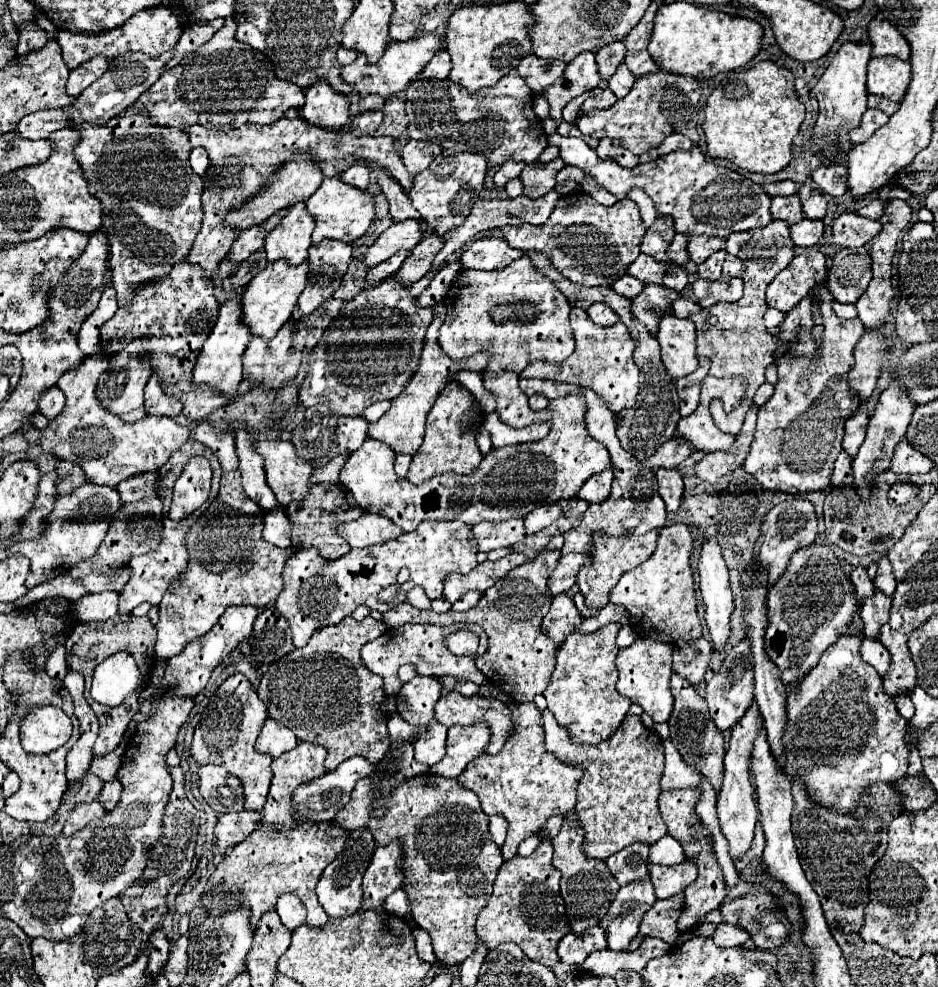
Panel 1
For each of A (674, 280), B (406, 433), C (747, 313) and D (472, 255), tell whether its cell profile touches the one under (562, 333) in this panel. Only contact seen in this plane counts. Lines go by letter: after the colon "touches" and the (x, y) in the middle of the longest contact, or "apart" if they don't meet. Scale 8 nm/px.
A: apart
B: touches (445, 351)
C: apart
D: touches (492, 270)

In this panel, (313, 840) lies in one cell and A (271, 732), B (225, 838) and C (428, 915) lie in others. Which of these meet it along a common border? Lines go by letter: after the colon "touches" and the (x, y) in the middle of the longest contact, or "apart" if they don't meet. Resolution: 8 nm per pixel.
A: apart
B: touches (245, 838)
C: touches (340, 825)

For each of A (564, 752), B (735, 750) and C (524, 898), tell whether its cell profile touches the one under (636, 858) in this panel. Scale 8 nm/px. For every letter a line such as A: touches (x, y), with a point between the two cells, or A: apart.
A: touches (627, 846)
B: apart
C: apart

